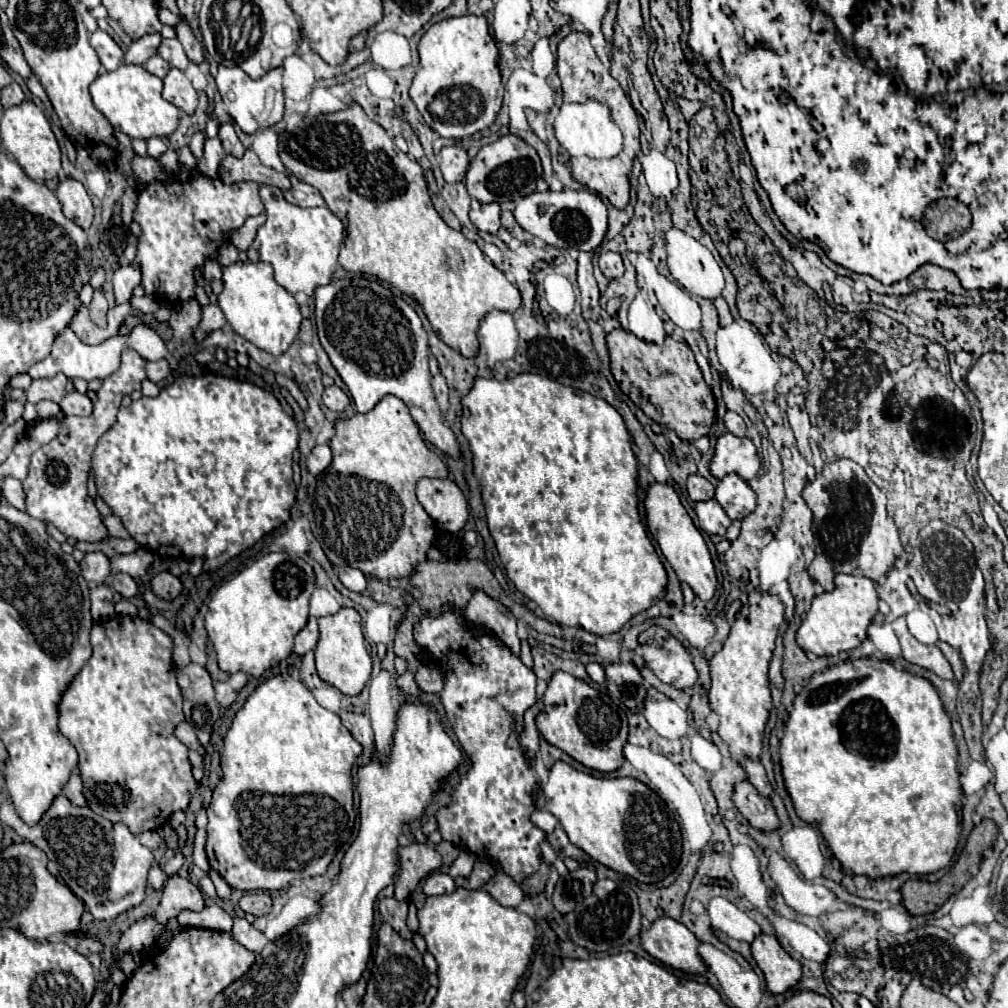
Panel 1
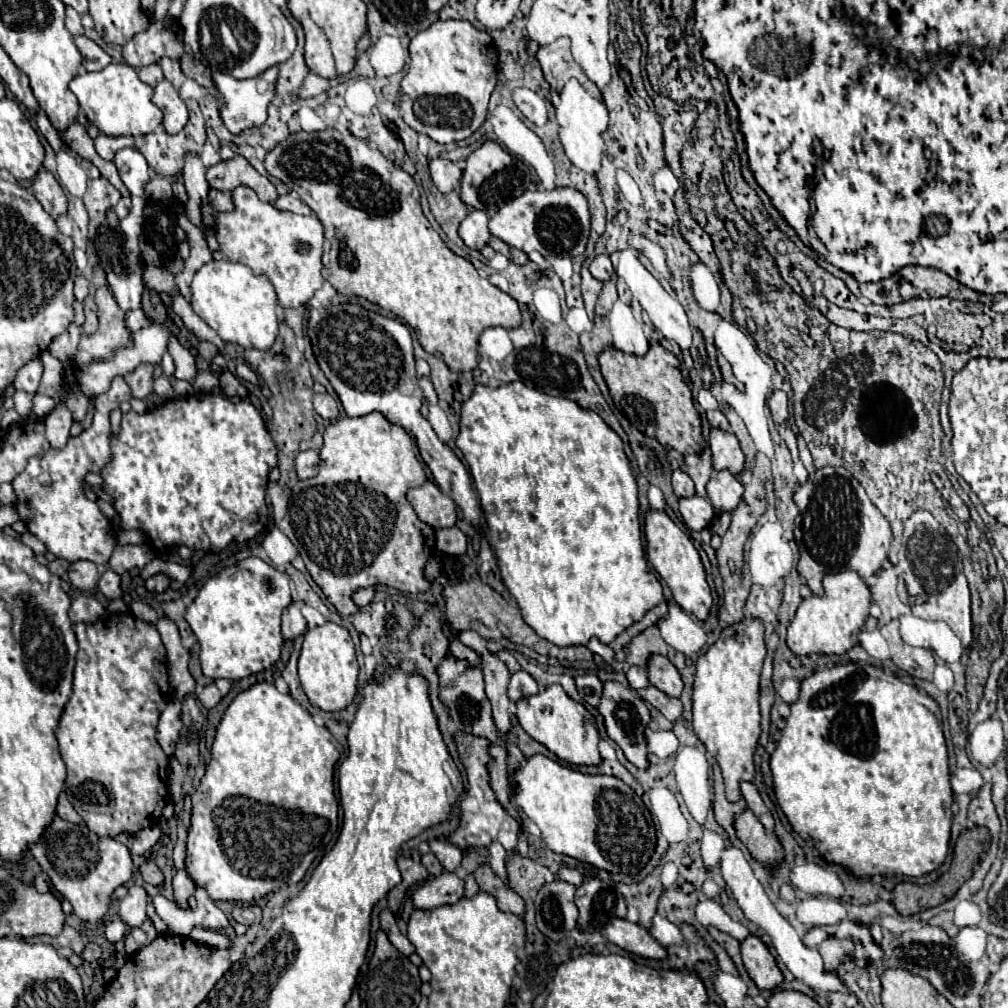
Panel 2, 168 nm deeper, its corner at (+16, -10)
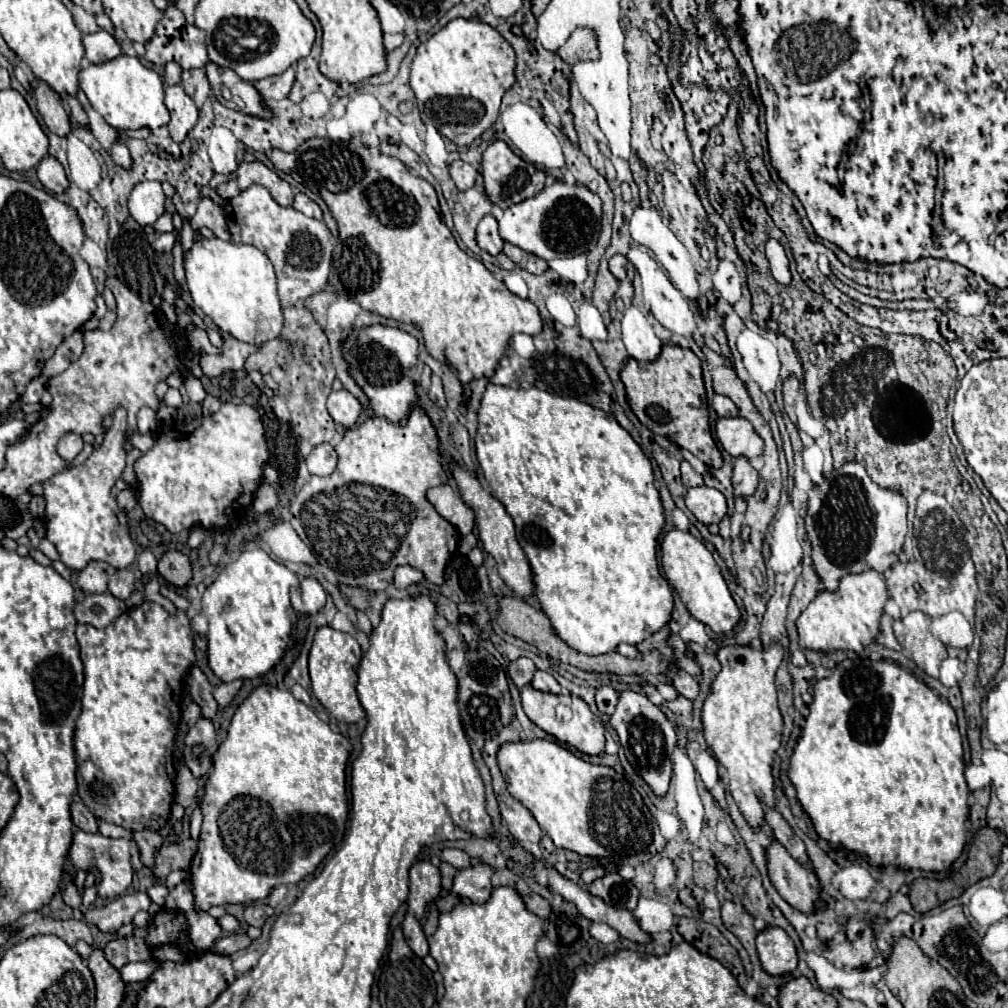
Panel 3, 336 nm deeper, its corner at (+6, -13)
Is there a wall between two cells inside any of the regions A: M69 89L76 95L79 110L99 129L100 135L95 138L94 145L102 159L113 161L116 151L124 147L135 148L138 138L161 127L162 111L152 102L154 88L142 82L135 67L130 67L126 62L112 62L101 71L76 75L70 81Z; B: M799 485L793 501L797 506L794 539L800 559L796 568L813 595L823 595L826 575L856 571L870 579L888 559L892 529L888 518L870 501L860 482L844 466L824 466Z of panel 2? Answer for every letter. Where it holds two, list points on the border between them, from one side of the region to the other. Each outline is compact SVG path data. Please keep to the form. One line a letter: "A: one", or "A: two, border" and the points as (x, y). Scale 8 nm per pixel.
A: two, border (99, 133), (103, 132), (113, 136), (129, 134), (136, 139)
B: one

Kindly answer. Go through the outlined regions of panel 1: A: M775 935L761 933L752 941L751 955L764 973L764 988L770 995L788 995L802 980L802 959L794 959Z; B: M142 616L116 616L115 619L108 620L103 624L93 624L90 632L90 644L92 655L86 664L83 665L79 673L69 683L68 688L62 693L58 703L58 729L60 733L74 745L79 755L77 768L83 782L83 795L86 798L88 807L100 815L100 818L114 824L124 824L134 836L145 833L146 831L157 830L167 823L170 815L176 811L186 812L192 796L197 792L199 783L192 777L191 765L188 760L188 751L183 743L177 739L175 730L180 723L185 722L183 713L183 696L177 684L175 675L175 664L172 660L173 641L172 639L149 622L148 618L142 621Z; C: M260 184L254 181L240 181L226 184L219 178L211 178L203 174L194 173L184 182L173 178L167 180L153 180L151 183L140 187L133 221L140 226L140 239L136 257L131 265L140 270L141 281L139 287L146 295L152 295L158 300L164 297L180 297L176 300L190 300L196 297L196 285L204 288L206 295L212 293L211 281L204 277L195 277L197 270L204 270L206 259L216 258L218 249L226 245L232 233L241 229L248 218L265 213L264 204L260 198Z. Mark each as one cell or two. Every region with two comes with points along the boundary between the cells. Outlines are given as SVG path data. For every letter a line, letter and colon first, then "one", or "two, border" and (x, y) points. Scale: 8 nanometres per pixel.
A: one
B: one
C: one

